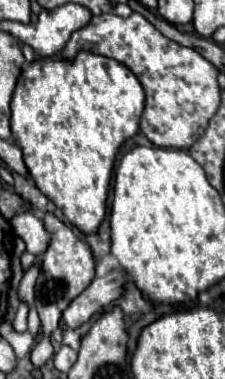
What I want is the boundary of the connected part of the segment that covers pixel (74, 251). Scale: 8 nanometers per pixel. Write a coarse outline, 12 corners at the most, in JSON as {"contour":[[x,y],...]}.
{"contour":[[55,215],[41,257],[35,307],[43,335],[91,283],[91,249]]}

